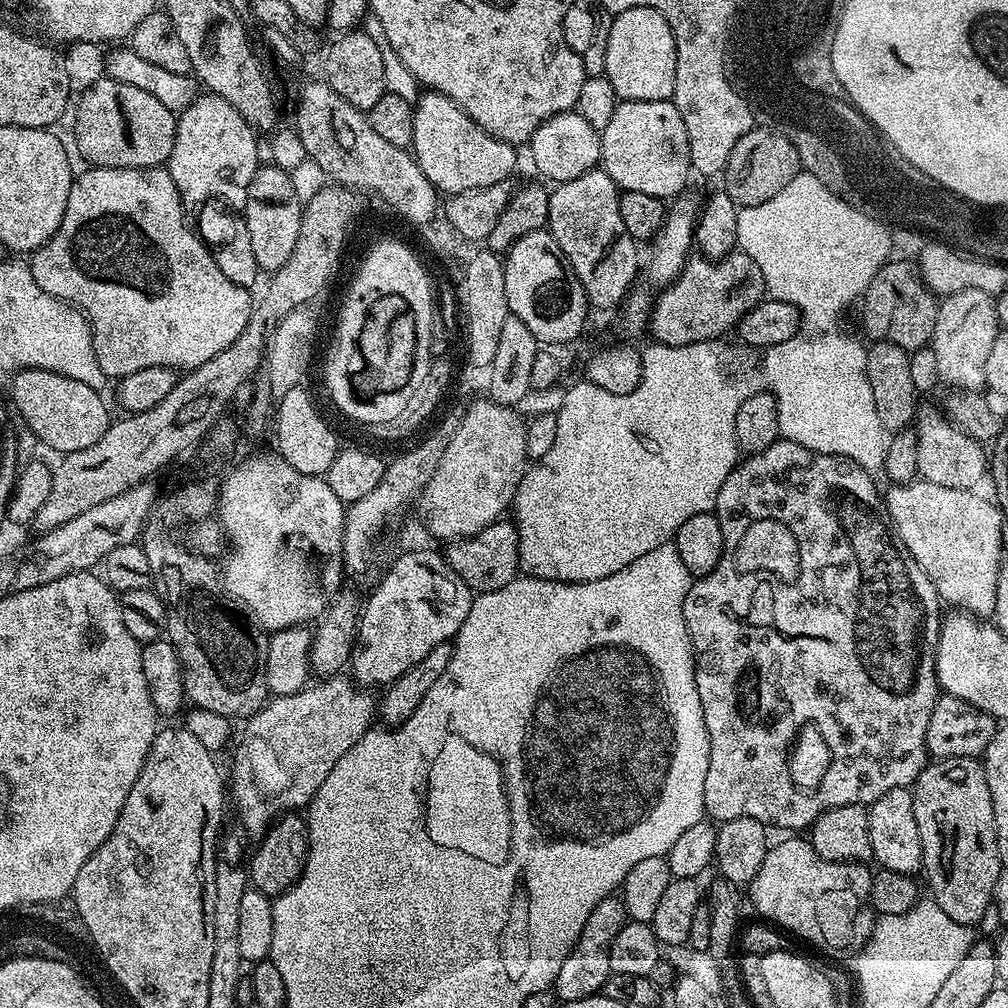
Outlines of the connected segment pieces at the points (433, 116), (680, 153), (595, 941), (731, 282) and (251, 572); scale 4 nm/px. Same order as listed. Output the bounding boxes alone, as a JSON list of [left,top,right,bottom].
[[410,91,517,193],[600,100,693,201],[554,895,625,1002],[650,250,766,346],[218,454,346,634]]

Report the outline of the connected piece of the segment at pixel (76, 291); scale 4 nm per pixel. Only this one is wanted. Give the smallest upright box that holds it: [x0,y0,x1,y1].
[30,167,254,378]

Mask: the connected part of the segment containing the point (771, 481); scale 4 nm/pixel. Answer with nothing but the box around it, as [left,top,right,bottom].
[684,438,942,830]

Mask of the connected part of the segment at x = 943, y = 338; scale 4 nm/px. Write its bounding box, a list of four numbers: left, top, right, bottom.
[930,290,1001,390]

